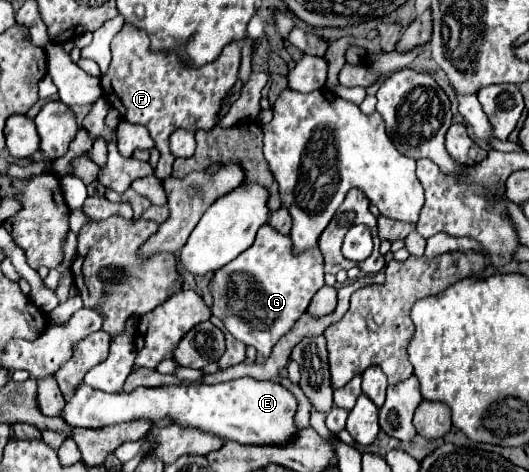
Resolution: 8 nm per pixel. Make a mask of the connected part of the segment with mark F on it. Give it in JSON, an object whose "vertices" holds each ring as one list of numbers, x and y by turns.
{"vertices":[[124,25,120,33,112,39,112,61,102,75,100,85,106,93,104,99,120,111,120,117,128,123,140,123,148,127,156,149,160,151,160,161,156,167,156,177,166,179,172,173,174,155,170,151,170,133,176,129,190,131,210,131,218,123,218,113,222,109,224,97,230,93,238,79,240,67,240,47,238,41,232,41,224,47,220,57,202,67,190,67,178,59,174,51,152,53,148,35,134,27]]}

